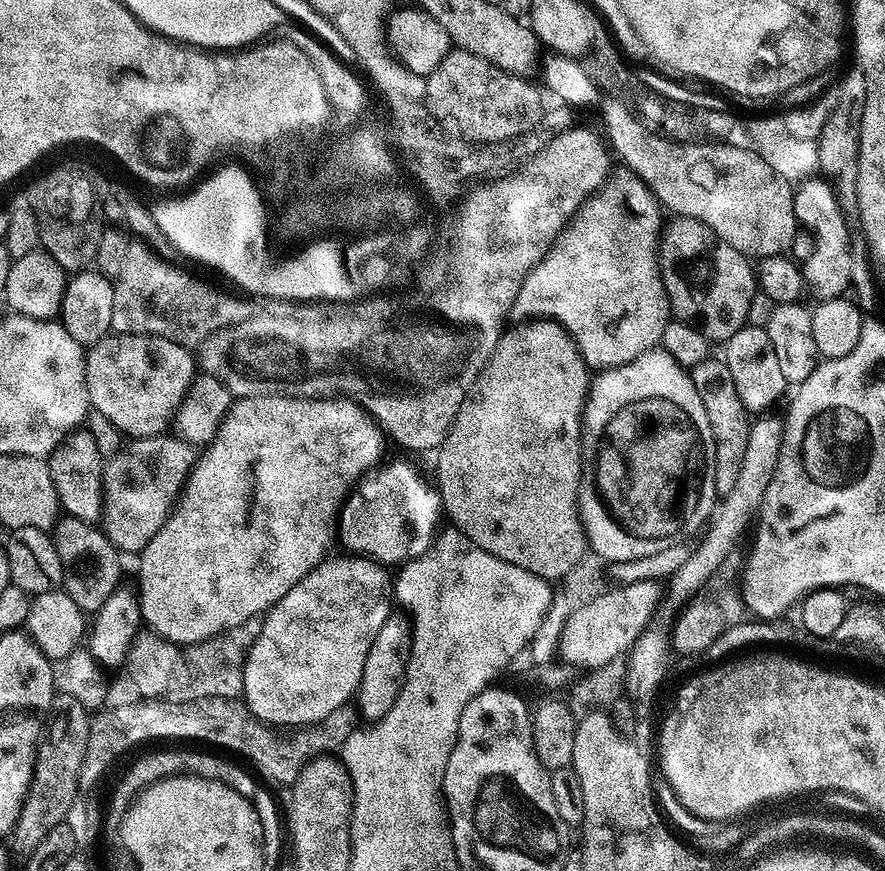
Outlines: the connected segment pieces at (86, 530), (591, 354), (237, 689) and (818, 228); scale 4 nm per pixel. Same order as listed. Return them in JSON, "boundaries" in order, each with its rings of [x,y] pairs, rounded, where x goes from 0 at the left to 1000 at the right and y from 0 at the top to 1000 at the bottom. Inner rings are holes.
{"boundaries":[[[[72,590],[64,596],[56,607],[61,622],[61,631],[66,631],[66,641],[70,645],[70,677],[84,687],[85,693],[96,705],[107,705],[115,696],[120,696],[120,687],[137,674],[136,642],[137,635],[129,628],[112,605],[93,599],[88,595]]],[[[711,195],[703,197],[693,196],[690,201],[660,231],[660,234],[651,242],[651,247],[643,253],[642,258],[633,265],[633,270],[619,285],[617,290],[606,304],[601,307],[601,312],[594,315],[590,328],[579,348],[577,362],[583,365],[618,365],[629,367],[642,382],[645,383],[647,393],[653,397],[655,408],[659,409],[661,418],[666,424],[678,425],[696,421],[699,418],[710,418],[716,411],[737,403],[746,395],[748,379],[753,379],[757,366],[757,355],[755,351],[755,339],[750,332],[750,325],[746,318],[746,273],[748,270],[748,253],[746,257],[746,243],[748,235],[741,228],[741,224]]],[[[284,707],[278,710],[278,714],[273,714],[273,719],[264,719],[260,723],[238,730],[236,735],[216,741],[206,753],[207,761],[210,767],[212,762],[212,772],[217,775],[211,798],[217,801],[245,799],[268,803],[276,792],[276,762],[280,759],[280,747],[287,742],[295,723],[295,708]]],[[[931,204],[912,206],[898,219],[899,247],[903,256],[921,271],[922,281],[913,299],[907,300],[906,318],[912,334],[922,339],[923,346],[937,344],[944,340],[954,340],[963,326],[962,282],[956,257],[951,250],[944,220]],[[908,211],[908,212],[907,212]]]]}

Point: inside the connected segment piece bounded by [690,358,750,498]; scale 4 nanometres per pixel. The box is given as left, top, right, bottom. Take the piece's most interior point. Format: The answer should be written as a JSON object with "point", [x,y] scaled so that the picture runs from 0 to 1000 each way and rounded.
{"point":[824,485]}

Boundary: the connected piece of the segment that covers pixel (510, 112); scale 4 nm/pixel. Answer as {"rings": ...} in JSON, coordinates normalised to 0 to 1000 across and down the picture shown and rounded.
{"rings":[[[508,57],[479,94],[477,115],[498,140],[511,138],[516,153],[540,164],[582,162],[612,138],[610,106],[598,91],[577,87],[530,60]]]}

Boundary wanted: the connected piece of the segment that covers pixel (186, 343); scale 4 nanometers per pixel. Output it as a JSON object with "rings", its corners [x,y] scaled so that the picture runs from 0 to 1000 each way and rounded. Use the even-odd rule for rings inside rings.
{"rings":[[[150,284],[138,310],[129,318],[129,356],[124,361],[127,381],[137,386],[177,386],[217,402],[243,381],[250,381],[285,364],[286,350],[252,335],[234,320],[207,316],[173,297],[172,285]]]}

